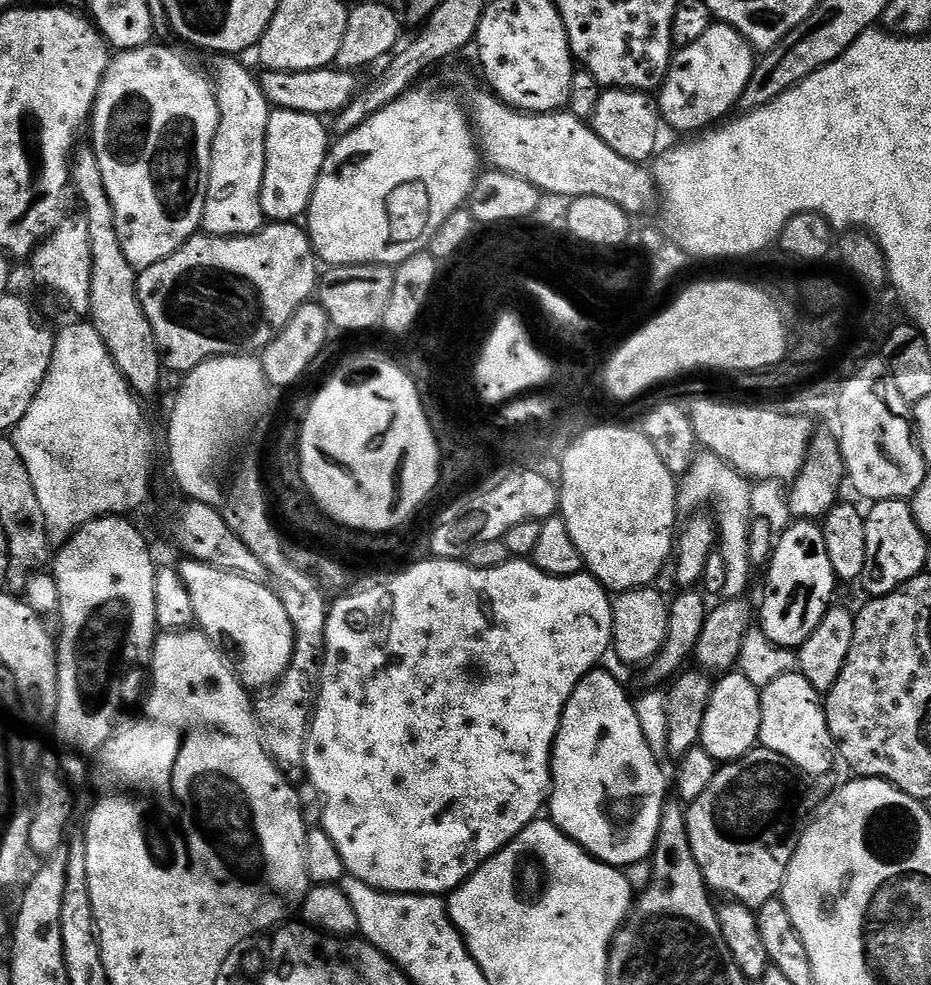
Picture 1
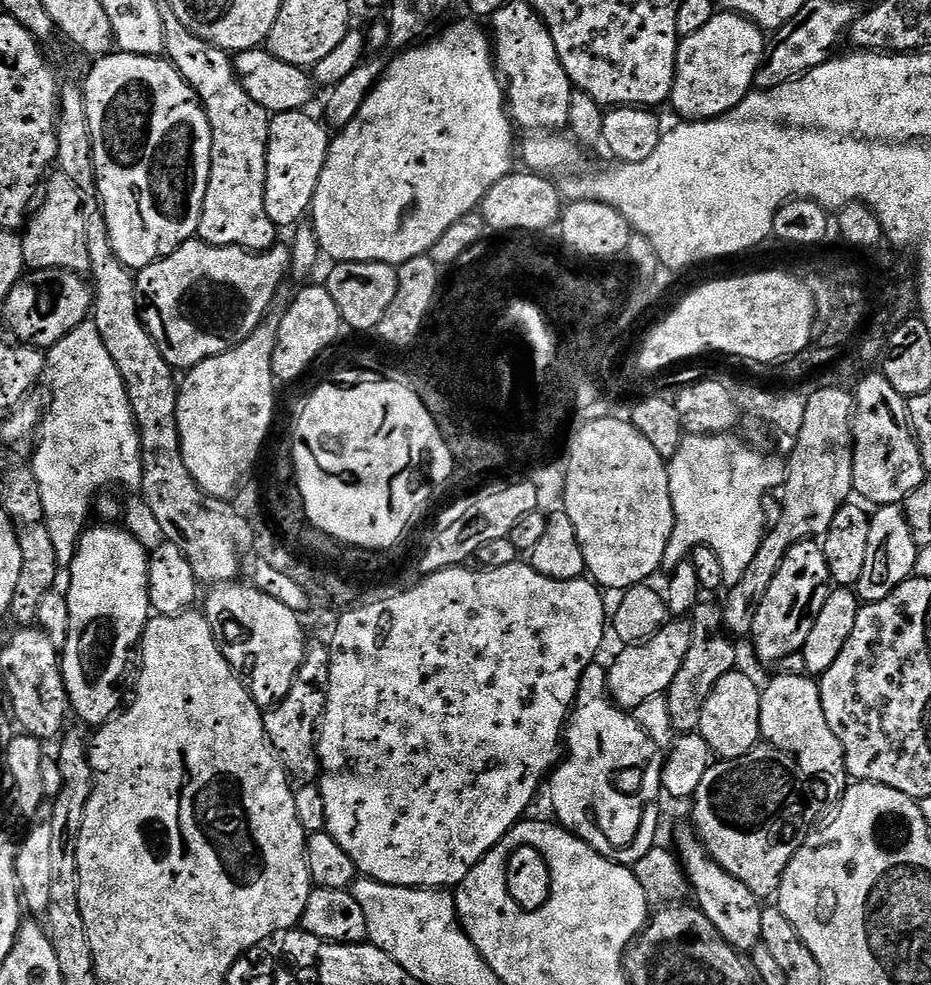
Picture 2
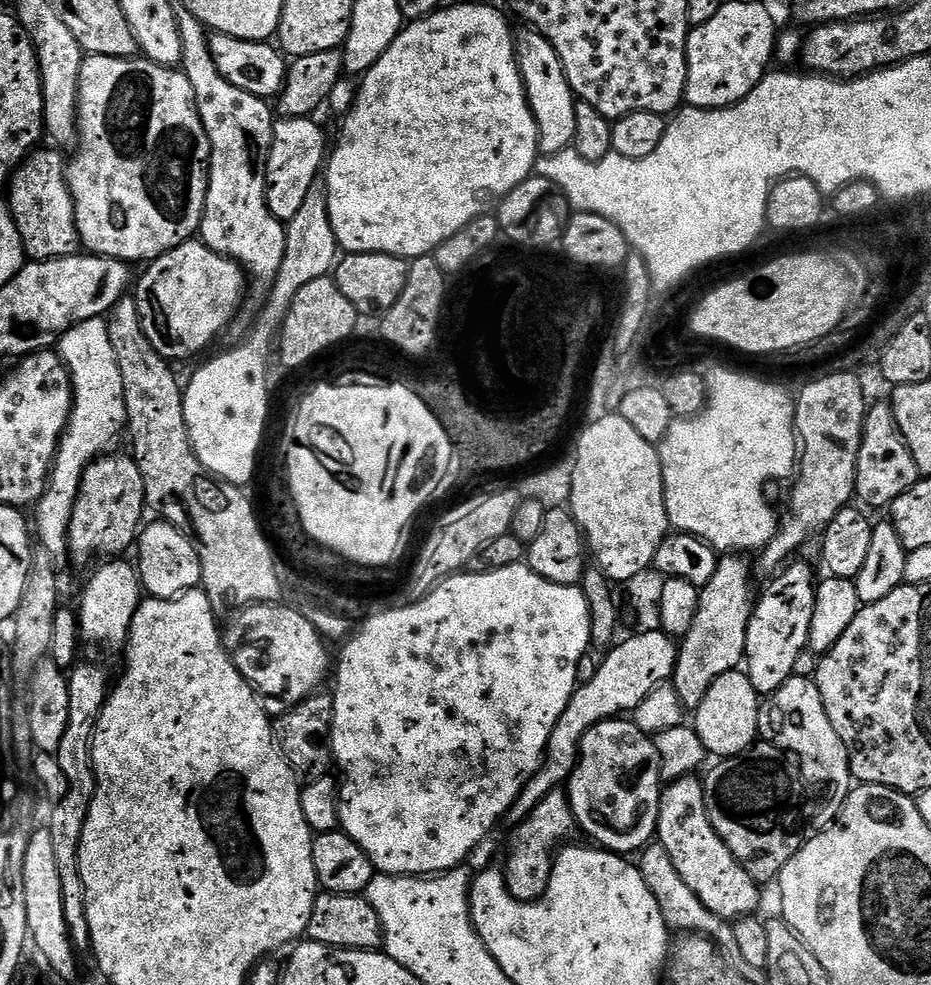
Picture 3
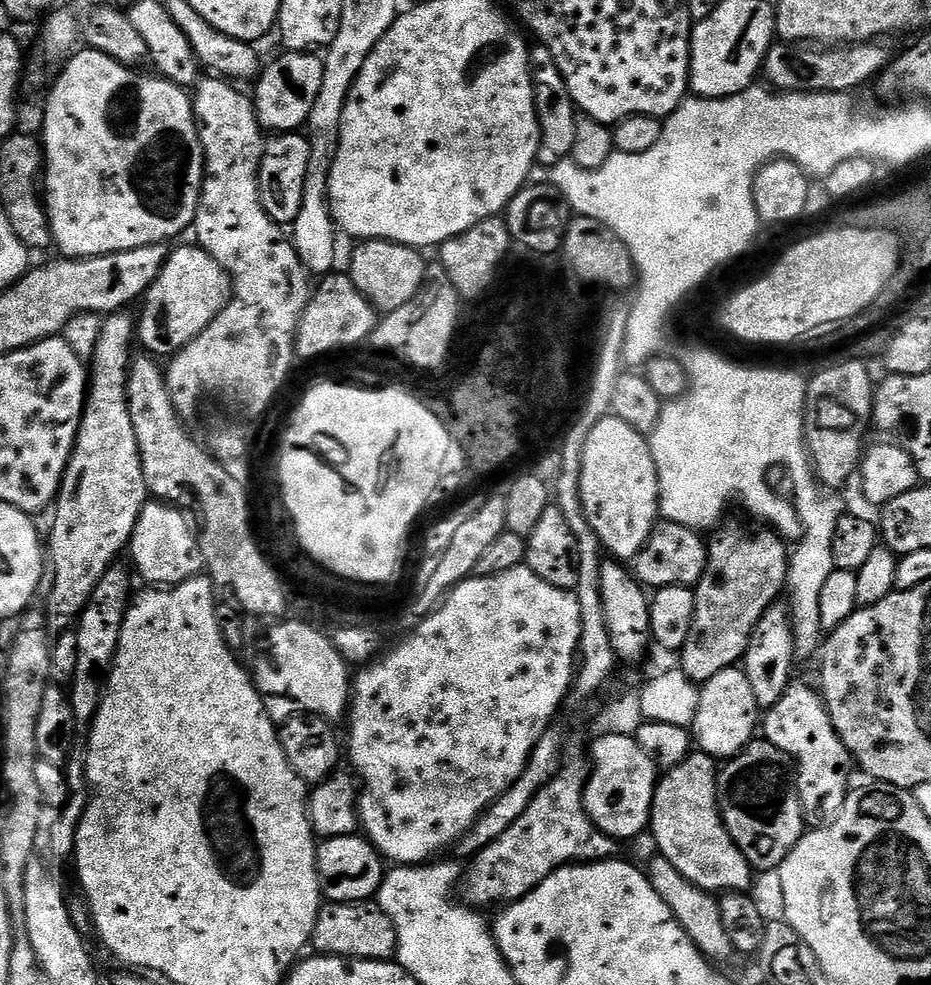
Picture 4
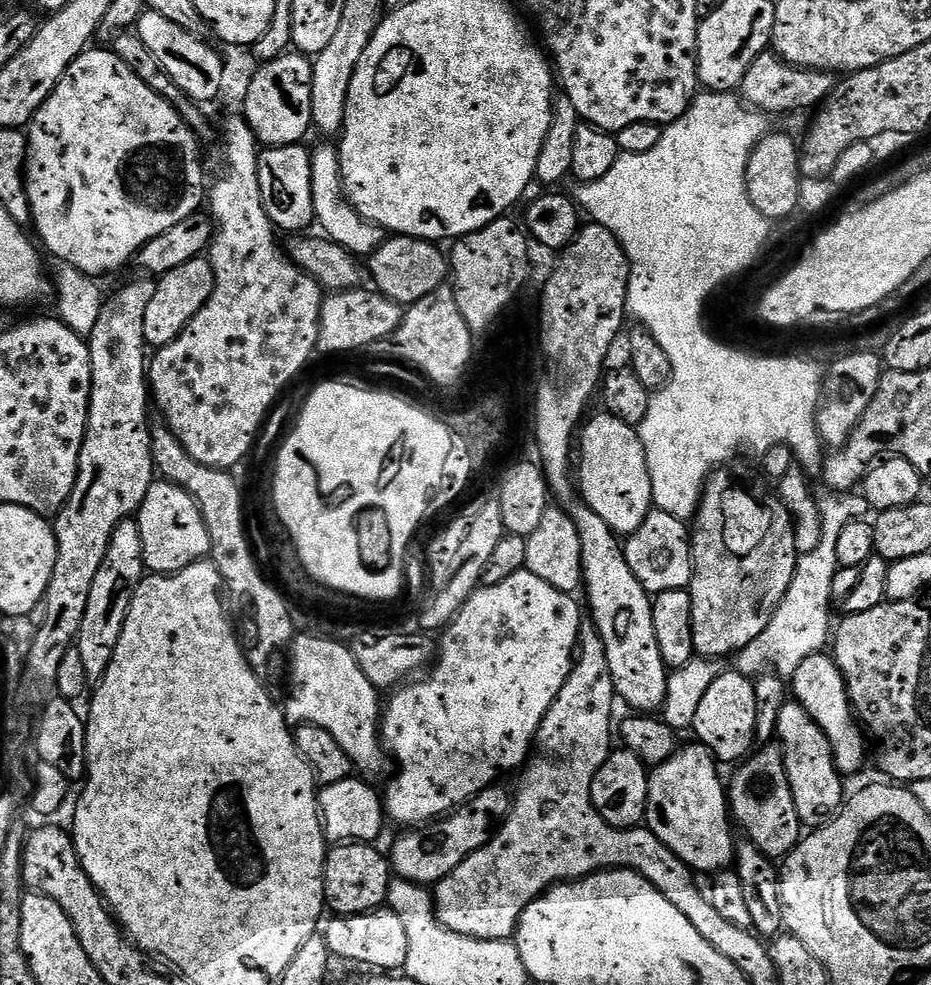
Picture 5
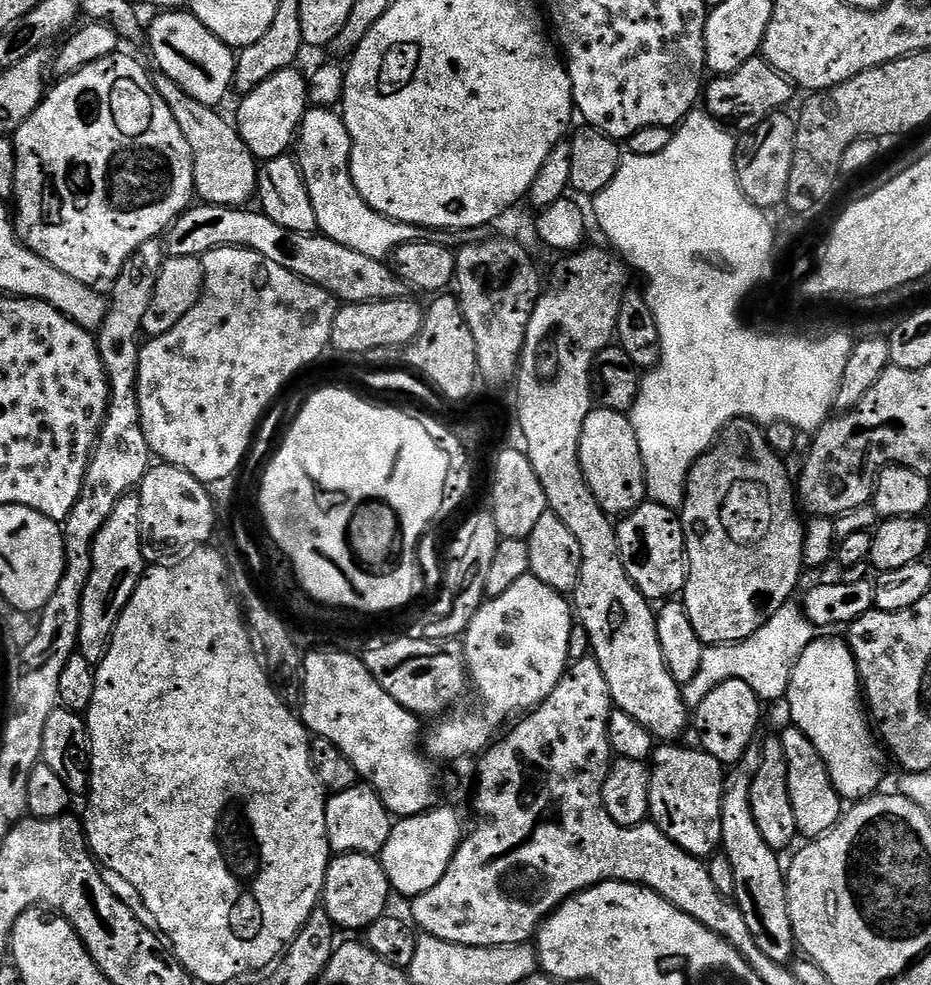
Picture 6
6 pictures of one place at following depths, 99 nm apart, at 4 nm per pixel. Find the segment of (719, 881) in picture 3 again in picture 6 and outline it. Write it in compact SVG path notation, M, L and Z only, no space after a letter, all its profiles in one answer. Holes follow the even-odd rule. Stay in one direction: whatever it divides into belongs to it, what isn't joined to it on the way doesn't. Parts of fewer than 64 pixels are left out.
M664 742L650 757L648 777L648 814L670 842L682 846L691 856L711 858L722 845L722 790L725 765L699 746L679 748L676 742Z

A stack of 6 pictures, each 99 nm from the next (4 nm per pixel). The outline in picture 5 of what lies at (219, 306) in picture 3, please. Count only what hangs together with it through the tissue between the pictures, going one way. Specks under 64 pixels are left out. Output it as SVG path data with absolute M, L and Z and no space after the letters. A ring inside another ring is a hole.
M197 258L190 262L182 262L174 270L170 270L165 276L156 280L154 298L150 298L150 306L146 306L146 330L144 331L145 345L153 349L165 348L170 342L182 334L182 330L206 306L206 302L212 297L212 291L216 285L216 275L212 269L212 263L206 258Z

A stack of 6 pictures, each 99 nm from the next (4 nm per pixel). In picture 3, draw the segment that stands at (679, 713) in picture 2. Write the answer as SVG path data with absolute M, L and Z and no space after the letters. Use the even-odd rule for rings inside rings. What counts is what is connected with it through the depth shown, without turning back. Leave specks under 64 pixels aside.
M724 554L717 559L714 578L710 578L710 582L706 582L706 586L700 589L698 614L694 614L694 626L690 626L688 633L679 641L676 669L672 672L670 683L678 694L680 705L686 710L694 710L702 706L702 698L706 698L706 690L710 690L710 686L714 686L714 682L722 678L722 674L737 671L744 660L746 630L754 607L752 568L744 560L747 559L740 554Z

